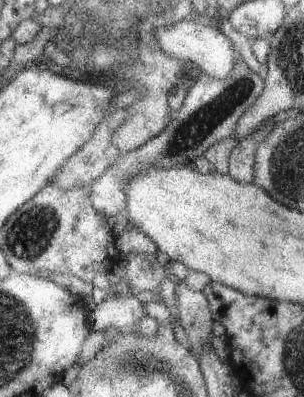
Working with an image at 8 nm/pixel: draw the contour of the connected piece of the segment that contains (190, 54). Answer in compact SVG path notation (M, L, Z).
M183 20L157 30L156 40L170 56L188 61L194 65L198 74L205 73L218 80L228 78L241 61L241 55L233 39L221 27L213 27L210 23Z

